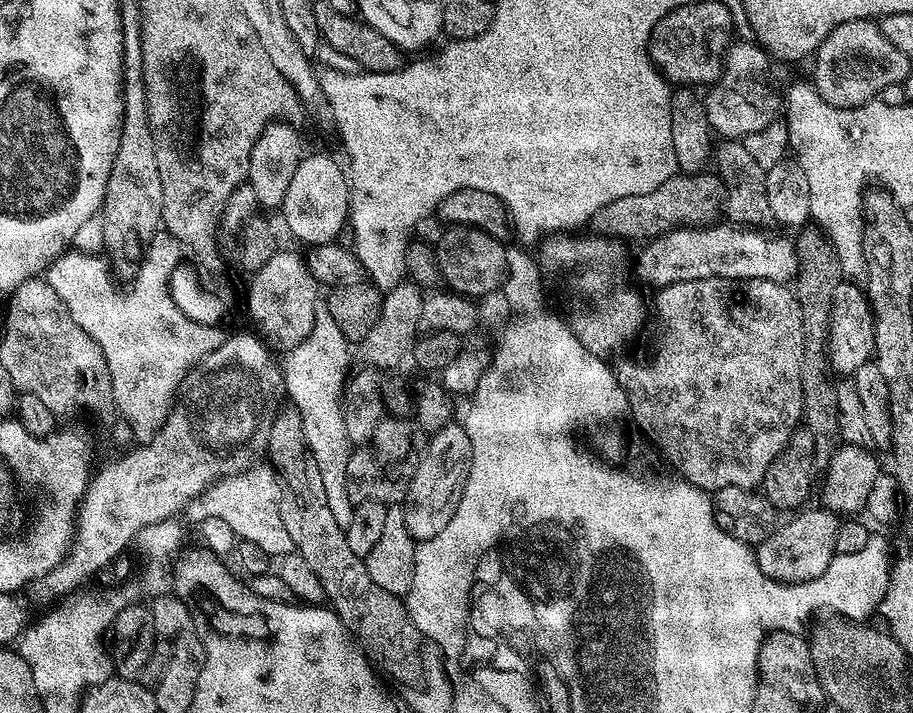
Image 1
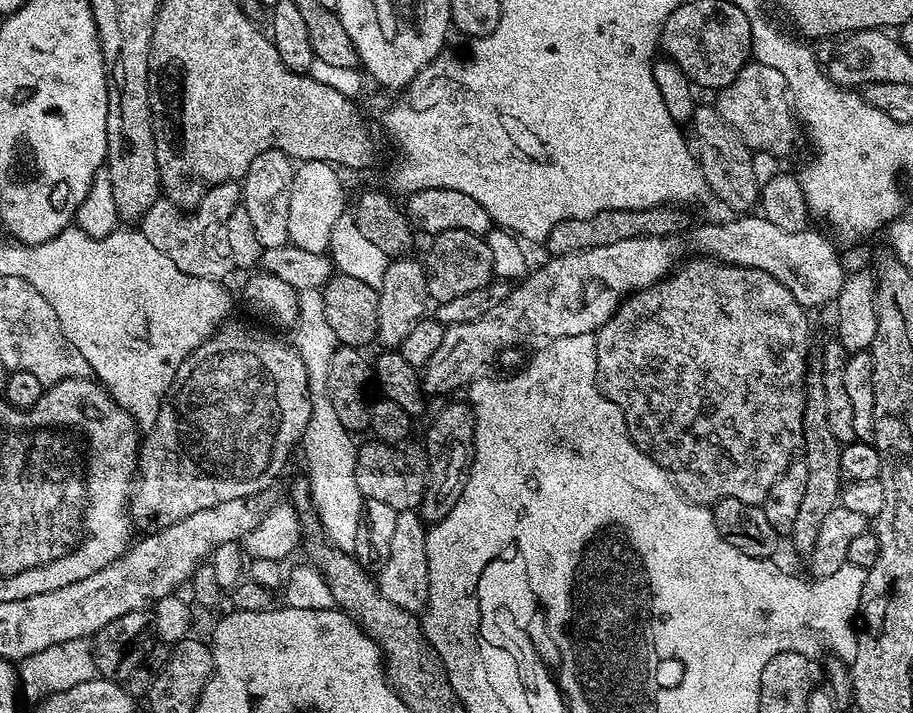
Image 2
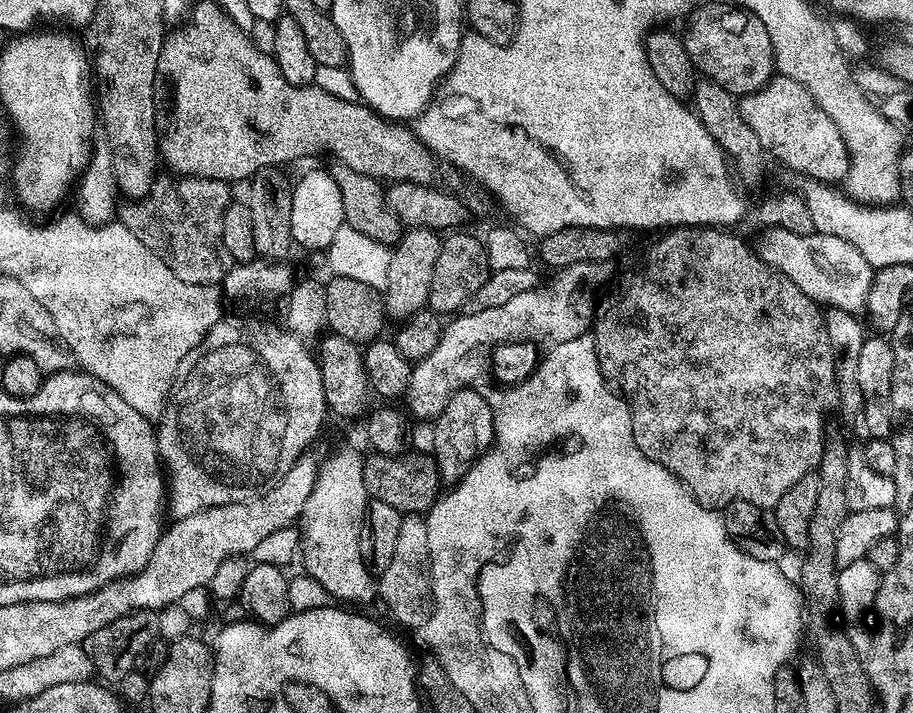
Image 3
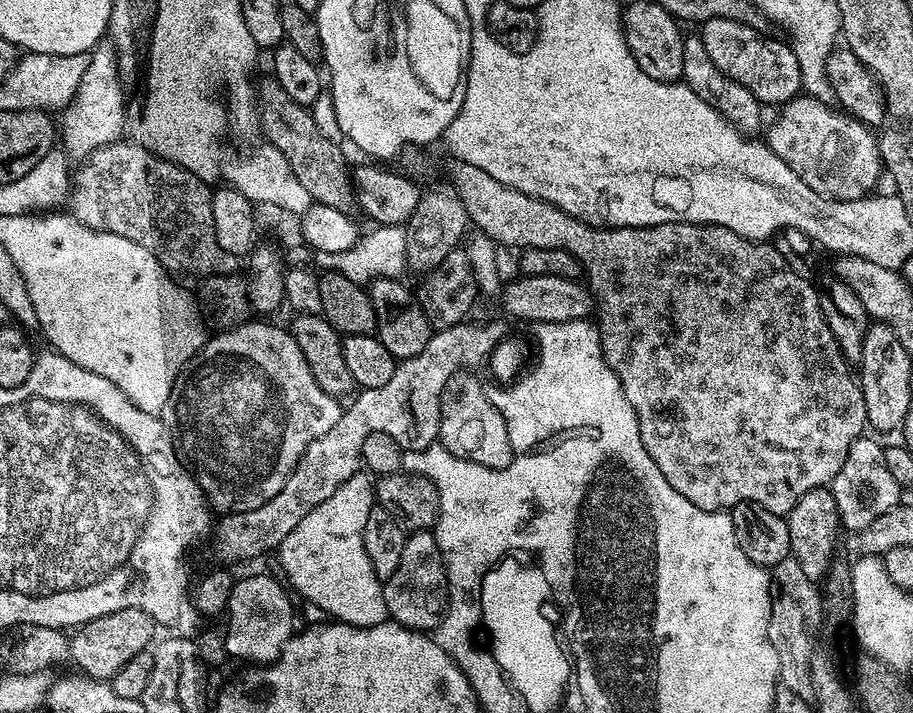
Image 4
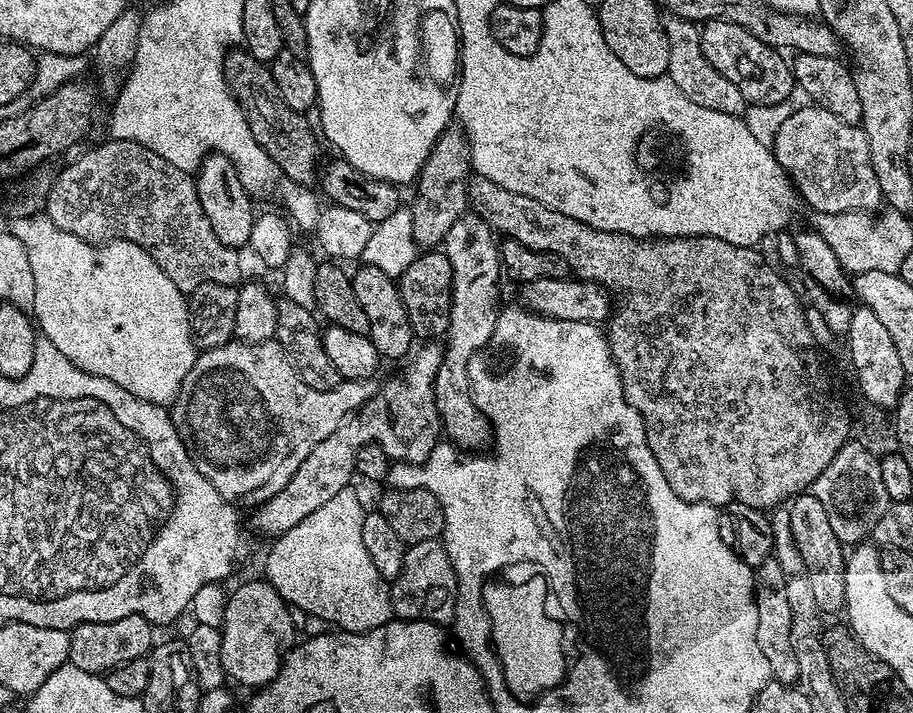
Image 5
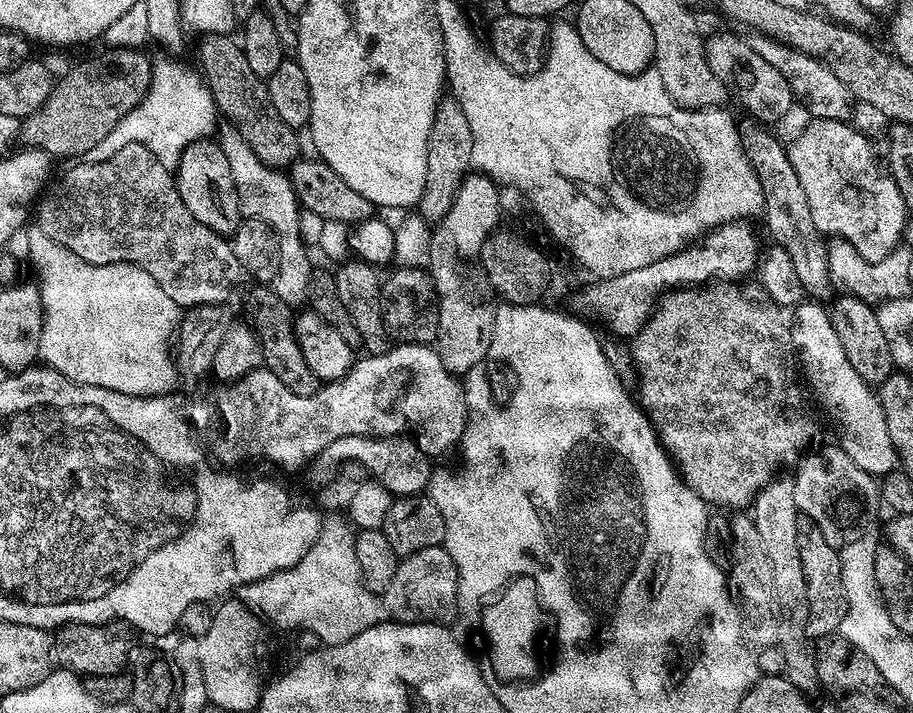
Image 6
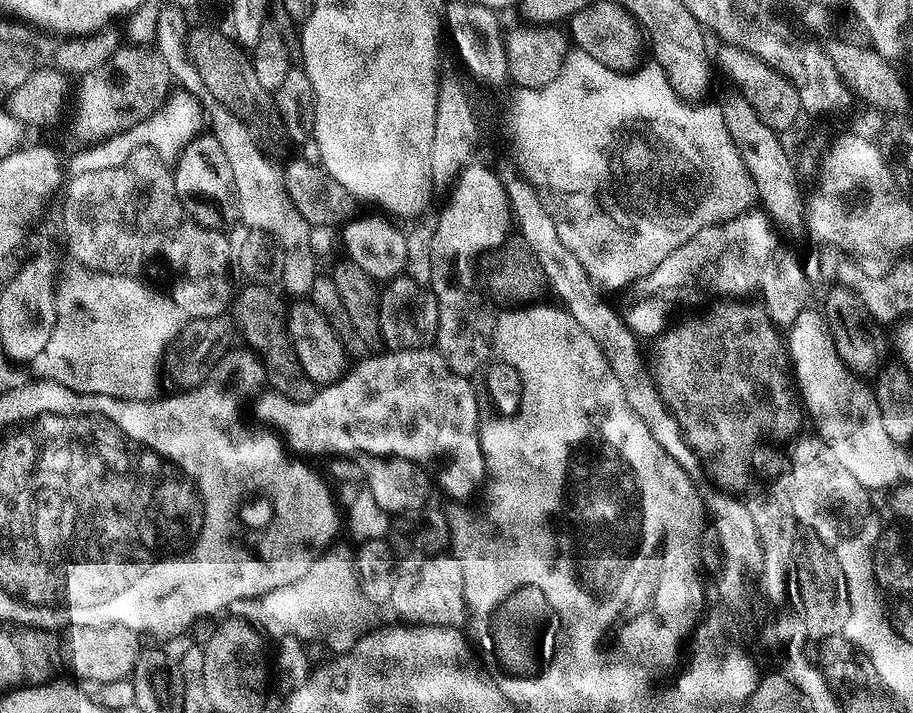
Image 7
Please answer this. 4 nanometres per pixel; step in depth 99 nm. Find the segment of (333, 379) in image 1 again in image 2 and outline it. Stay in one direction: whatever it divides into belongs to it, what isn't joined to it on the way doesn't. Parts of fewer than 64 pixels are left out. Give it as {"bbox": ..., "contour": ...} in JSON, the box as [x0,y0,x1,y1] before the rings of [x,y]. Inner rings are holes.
{"bbox":[294,289,365,552],"contour":[[[321,289],[302,290],[300,293],[300,319],[295,325],[294,347],[308,371],[308,389],[312,395],[310,422],[304,431],[302,452],[308,459],[306,475],[312,486],[312,503],[319,515],[324,535],[343,552],[351,552],[354,537],[358,535],[358,518],[362,514],[365,499],[358,490],[354,478],[356,469],[356,450],[358,447],[353,433],[342,426],[334,402],[328,397],[328,375],[330,358],[334,358],[338,341],[330,322],[326,322],[326,302]]]}

